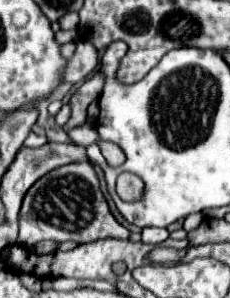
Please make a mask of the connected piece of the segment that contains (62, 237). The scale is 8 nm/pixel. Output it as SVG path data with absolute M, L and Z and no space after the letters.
M76 162L62 168L56 168L42 176L24 196L20 208L20 238L18 242L26 248L32 248L42 240L66 242L74 240L78 244L94 242L102 238L128 238L130 232L116 222L108 202L100 190L98 176L90 162Z

